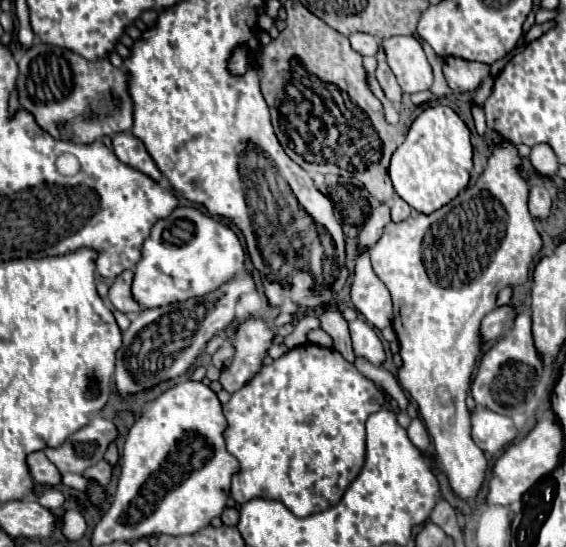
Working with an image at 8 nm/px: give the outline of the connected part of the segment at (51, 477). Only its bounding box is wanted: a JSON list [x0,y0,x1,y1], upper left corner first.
[27,452,61,488]

